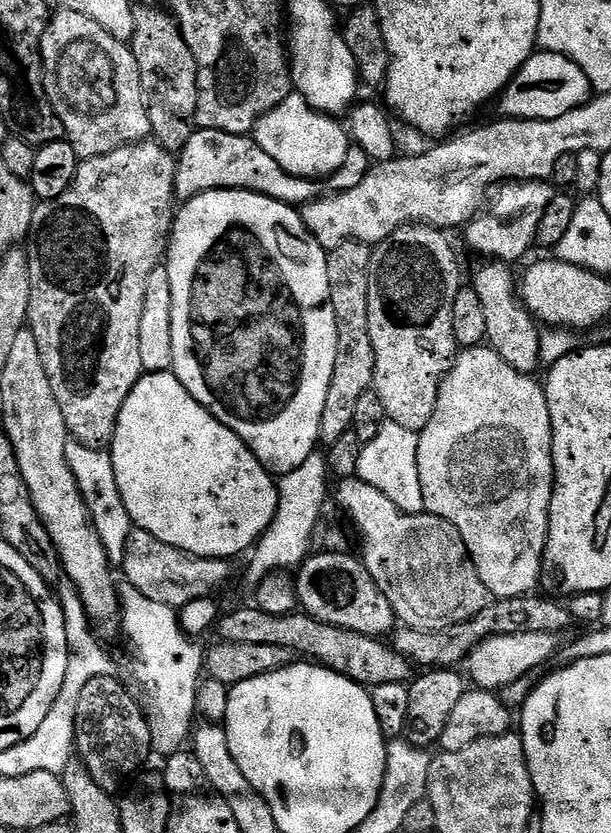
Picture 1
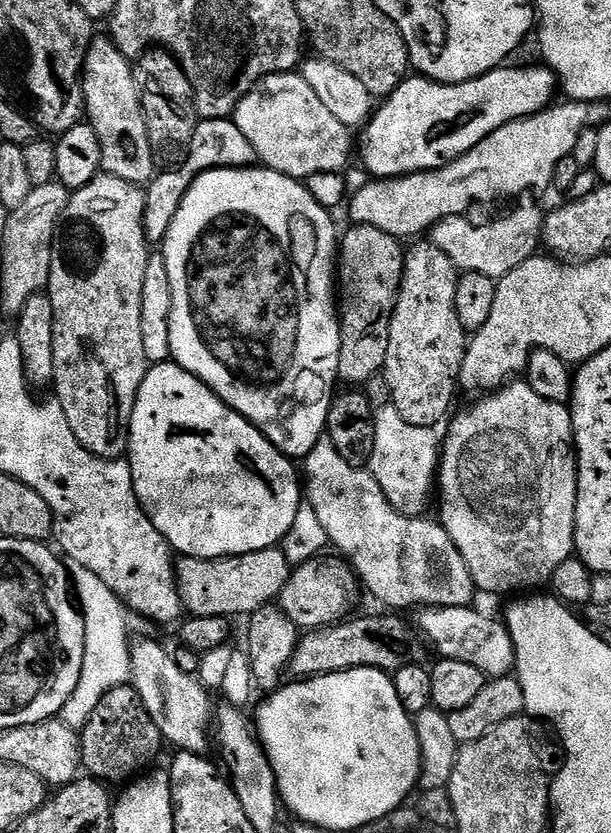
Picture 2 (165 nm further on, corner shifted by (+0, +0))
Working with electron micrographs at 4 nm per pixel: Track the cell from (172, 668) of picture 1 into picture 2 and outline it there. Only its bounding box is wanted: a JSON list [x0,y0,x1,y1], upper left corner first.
[59,566,134,730]

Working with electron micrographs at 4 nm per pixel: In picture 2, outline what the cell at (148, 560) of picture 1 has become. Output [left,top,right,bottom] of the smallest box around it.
[176,547,292,617]

